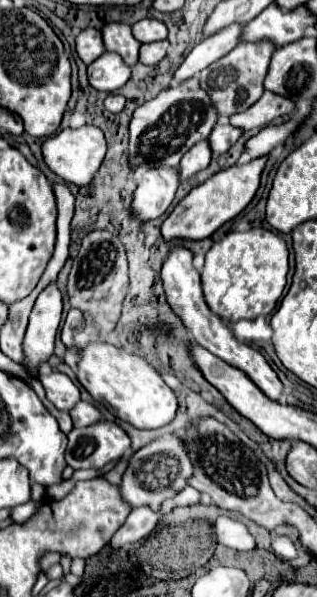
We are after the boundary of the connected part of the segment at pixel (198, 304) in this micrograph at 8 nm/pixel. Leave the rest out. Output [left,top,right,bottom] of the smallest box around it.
[161,246,285,402]

